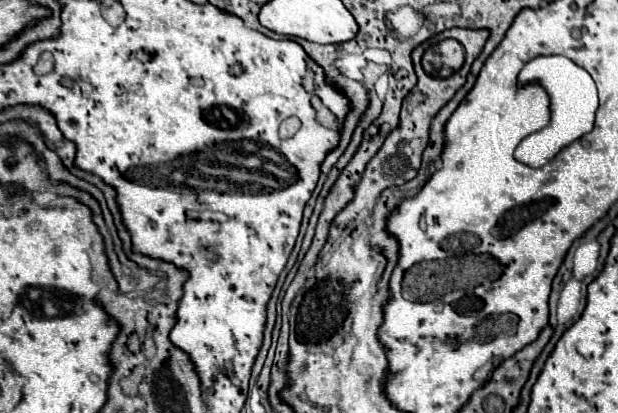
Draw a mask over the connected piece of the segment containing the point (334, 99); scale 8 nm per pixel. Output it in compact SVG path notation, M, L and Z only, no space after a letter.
M327 86L325 100L327 100L327 106L331 108L331 112L333 112L339 120L345 118L345 114L349 112L349 100L347 100L347 96L341 96L341 94L335 92L331 86Z

